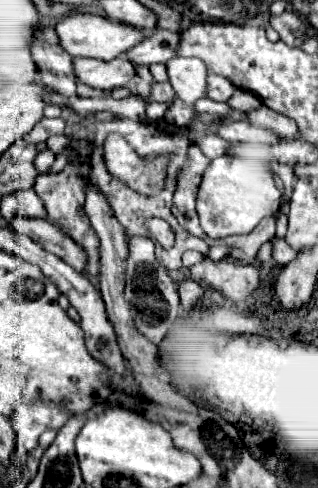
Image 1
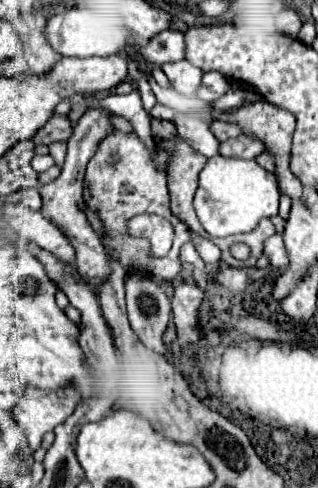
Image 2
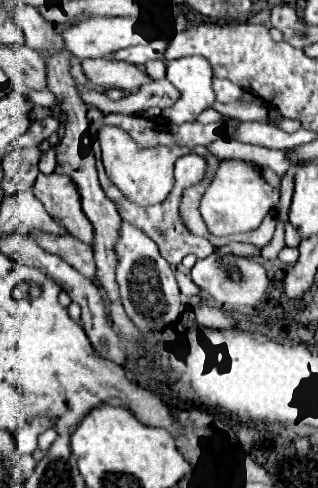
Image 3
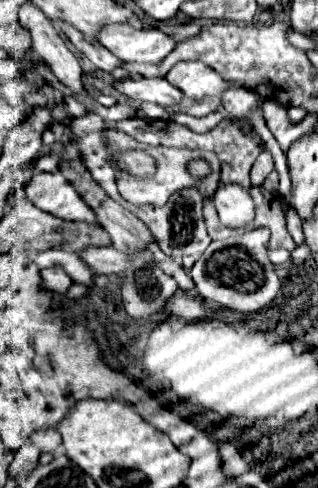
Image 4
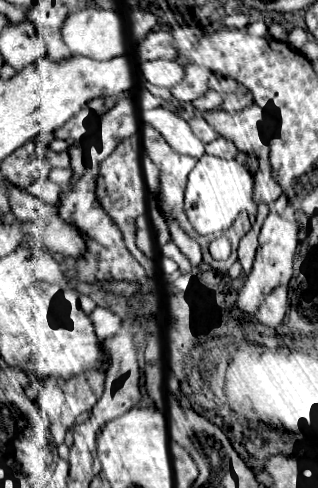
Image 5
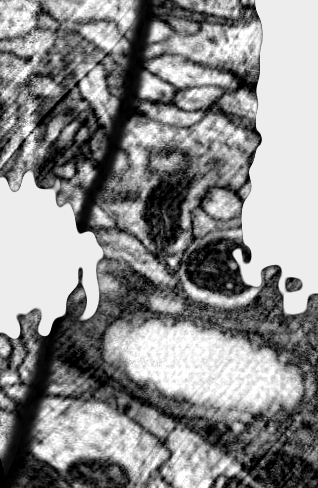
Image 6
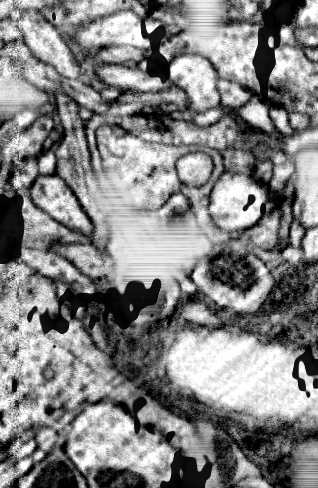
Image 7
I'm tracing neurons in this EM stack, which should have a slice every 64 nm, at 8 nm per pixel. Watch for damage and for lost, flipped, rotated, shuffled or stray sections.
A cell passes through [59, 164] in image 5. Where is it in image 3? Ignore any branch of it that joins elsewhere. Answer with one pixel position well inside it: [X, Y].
[48, 161]

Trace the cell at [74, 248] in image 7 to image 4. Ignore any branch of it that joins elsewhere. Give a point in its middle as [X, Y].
[102, 260]

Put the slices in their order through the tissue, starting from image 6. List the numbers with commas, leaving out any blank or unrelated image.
6, 4, 7, 3, 1, 2, 5

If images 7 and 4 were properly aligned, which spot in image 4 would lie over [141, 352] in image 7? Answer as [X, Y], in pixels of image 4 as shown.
[145, 351]

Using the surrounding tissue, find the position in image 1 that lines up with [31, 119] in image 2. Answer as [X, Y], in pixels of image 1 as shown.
[30, 117]

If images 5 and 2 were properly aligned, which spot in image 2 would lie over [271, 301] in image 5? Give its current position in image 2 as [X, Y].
[301, 302]

